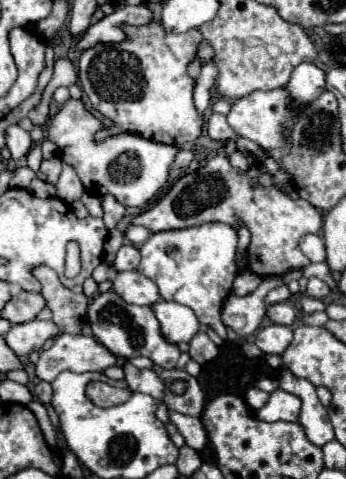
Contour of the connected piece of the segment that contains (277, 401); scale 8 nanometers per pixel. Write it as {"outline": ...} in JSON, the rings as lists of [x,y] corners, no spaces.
{"outline":[[[275,390],[269,402],[257,412],[257,418],[263,422],[297,422],[299,420],[301,402],[293,394],[285,390]]]}

